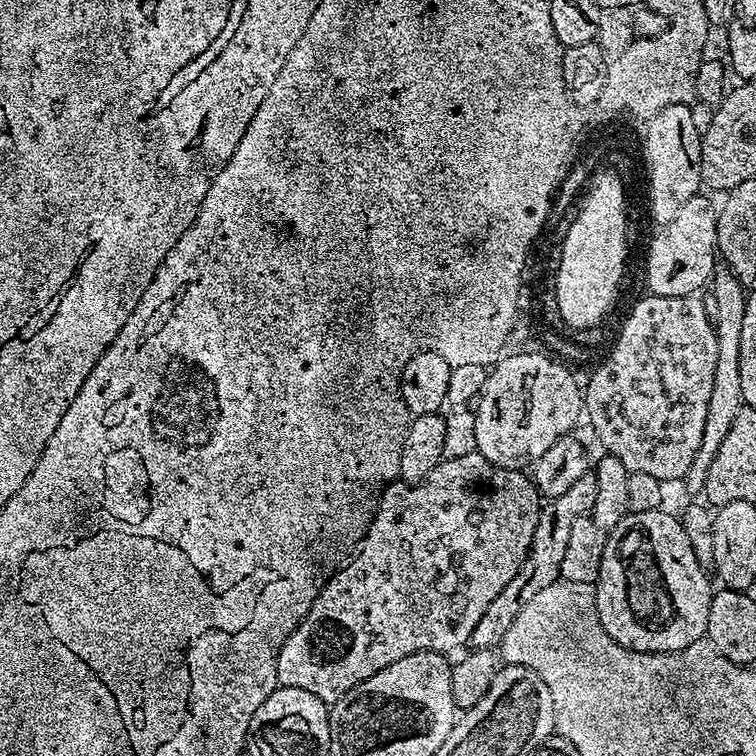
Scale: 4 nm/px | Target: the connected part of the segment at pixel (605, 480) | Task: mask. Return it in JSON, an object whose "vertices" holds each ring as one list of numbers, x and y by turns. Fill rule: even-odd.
{"vertices":[[607,454,601,455,601,460,594,464,594,471,598,478,598,498,594,502,592,511,588,515,578,518,574,522,574,527,570,530,570,542,566,545,566,555,562,558,561,580,578,582,589,586,595,585,600,567,602,566,602,552,608,541,608,535,612,533,612,528,622,518,628,515,628,496,626,478,628,471,618,458]]}

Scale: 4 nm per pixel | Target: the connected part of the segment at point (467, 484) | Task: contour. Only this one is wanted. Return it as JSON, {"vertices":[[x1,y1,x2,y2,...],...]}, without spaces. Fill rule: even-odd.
{"vertices":[[480,452,465,454,460,458,450,458,441,460,434,470,421,484,405,484,403,482,393,482,379,493,378,503,372,513,372,522,368,527,368,532,360,541,354,555,334,575,322,586,318,598,314,598,314,606,302,618,302,622,290,634,278,654,278,670,276,671,276,682,281,688,297,688,306,690,314,694,314,698,322,698,326,705,333,705,342,694,354,690,366,678,374,678,378,670,386,670,390,662,398,662,398,658,406,658,410,654,419,652,442,652,452,654,455,648,463,649,469,643,474,634,474,626,482,618,484,611,502,594,502,589,510,583,510,578,518,574,522,562,526,562,530,544,534,542,534,532,538,526,540,510,542,507,542,497,536,483,532,481,531,475,527,471,518,468,503,468,494,466]]}

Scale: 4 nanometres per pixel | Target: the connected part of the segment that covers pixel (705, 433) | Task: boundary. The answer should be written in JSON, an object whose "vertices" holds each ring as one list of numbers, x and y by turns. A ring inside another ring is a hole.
{"vertices":[[727,266,717,267,711,281,712,300,714,305,714,323,718,338,718,367,714,370,714,387,710,393,710,407,706,412,706,430,702,430,702,446,694,454,694,462,686,477,686,484,703,493,711,463,721,449,730,428,745,408,742,394,742,322,745,321,748,292,746,285,740,281],[716,303,716,308,715,304]]}

